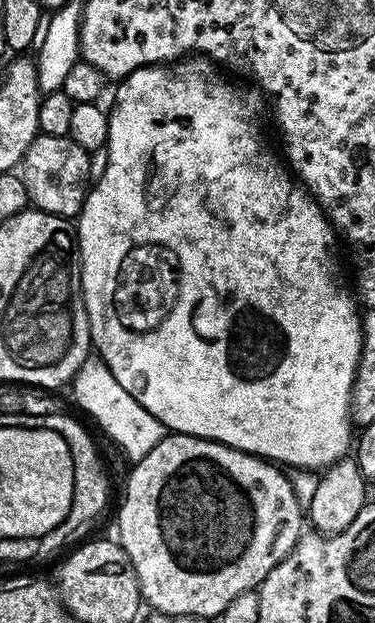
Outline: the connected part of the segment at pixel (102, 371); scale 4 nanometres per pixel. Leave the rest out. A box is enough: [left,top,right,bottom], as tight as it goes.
[70,355,166,461]

